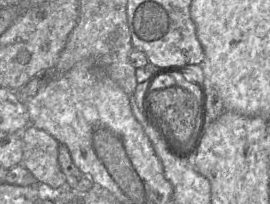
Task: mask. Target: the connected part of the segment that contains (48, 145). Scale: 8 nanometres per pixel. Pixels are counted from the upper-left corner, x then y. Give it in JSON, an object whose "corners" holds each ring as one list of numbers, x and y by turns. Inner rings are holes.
{"corners":[[31,124,21,132,21,138,24,143,22,165,34,175,38,184,51,188,67,185,66,177,62,172,58,161,60,143,49,133,37,129]]}

